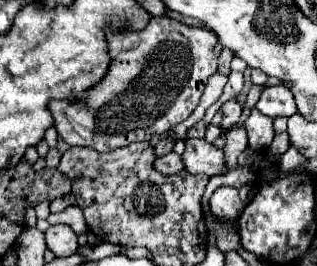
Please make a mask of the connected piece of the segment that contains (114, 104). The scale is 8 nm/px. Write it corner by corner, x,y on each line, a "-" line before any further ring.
152,16
150,24
142,32
110,32
110,56
112,64
102,82
98,82
92,90
88,90
86,102
70,102
70,100
52,100
50,112
54,116
54,128
70,146
84,146
98,152
112,152
116,148
124,148
132,142
148,142
158,134
166,134
172,126
186,120
200,102
206,80
218,70
218,56
214,54
214,46
218,38
202,28
186,26
178,20
156,18

